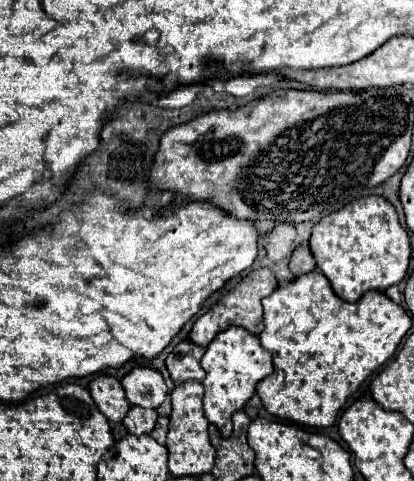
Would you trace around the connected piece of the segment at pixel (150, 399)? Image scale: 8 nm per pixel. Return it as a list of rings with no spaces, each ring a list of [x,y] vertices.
[[[146,364],[134,366],[122,378],[122,386],[126,390],[128,402],[142,408],[158,408],[168,394],[162,374]]]

